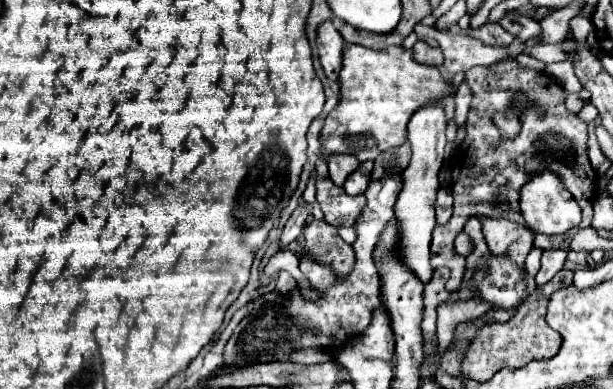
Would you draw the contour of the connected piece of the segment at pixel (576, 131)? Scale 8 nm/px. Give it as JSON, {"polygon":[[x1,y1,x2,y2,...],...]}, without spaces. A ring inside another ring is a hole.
{"polygon":[[512,58,500,62,494,68,494,72,488,72,484,66,470,68,466,72,466,82,472,88,474,100,468,112,468,134,456,152,456,164,452,168,454,212,448,224,436,224,436,230,432,234,432,268,452,266,452,258,458,256,454,250,454,238,462,232,470,216,508,218,524,224,518,210,520,186,526,184,534,172,540,172,544,168,556,172,562,178,564,186,570,190,570,194,582,208,580,226,568,232,566,236,536,234,534,244,538,248,550,248,550,244,562,248,564,242,568,244,570,234,588,228,592,222,596,172,590,168,590,162,586,158,586,124,580,122,576,114,566,110,564,88,552,76,530,68,520,68],[516,96,528,96,532,106,524,108,524,112,520,114,520,134,512,140,502,142,502,134,500,130,496,130,496,124,492,122,492,112,506,112,510,100,514,100]]}

